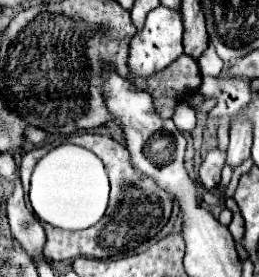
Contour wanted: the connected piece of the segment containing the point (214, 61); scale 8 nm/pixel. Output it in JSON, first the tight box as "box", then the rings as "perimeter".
{"box":[198,41,224,77],"perimeter":[[[208,41],[206,51],[202,53],[202,57],[198,57],[200,73],[210,75],[210,77],[218,77],[222,71],[222,65],[224,65],[224,61],[218,57],[218,53],[214,51],[214,45],[210,45],[210,41]]]}

